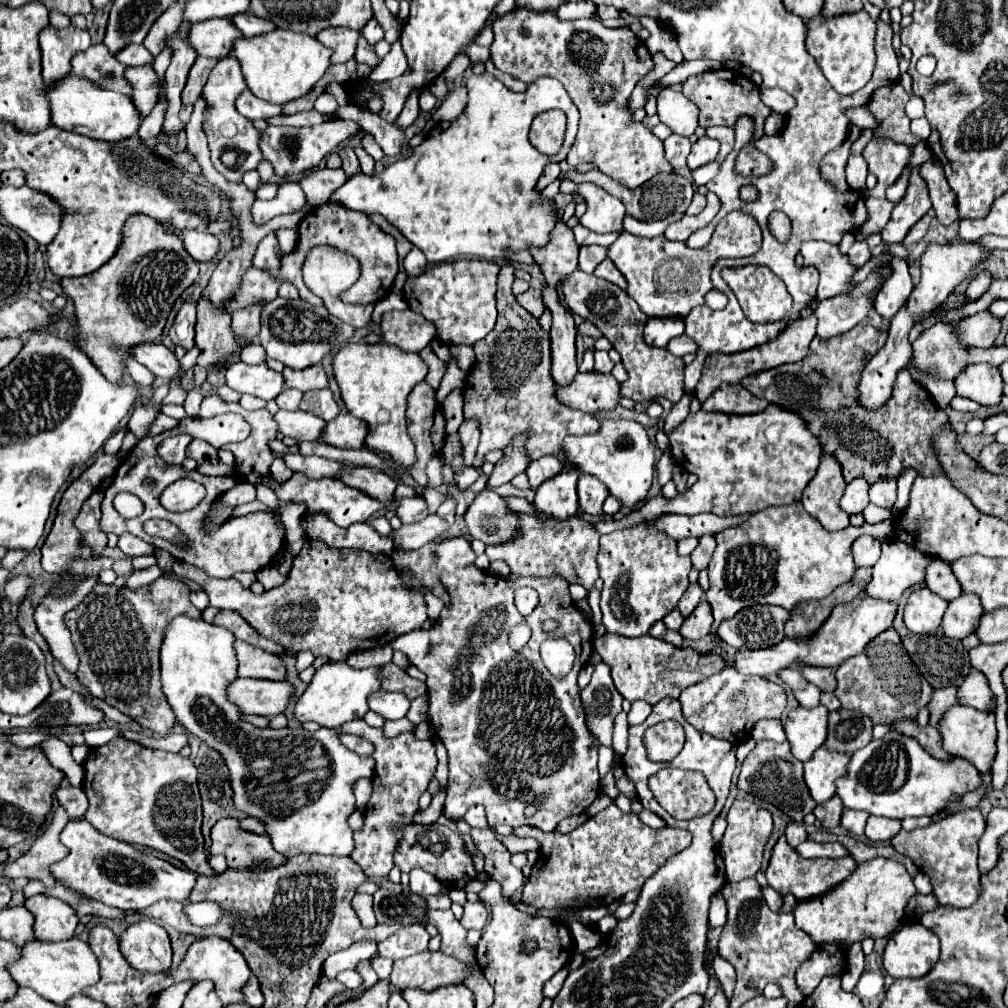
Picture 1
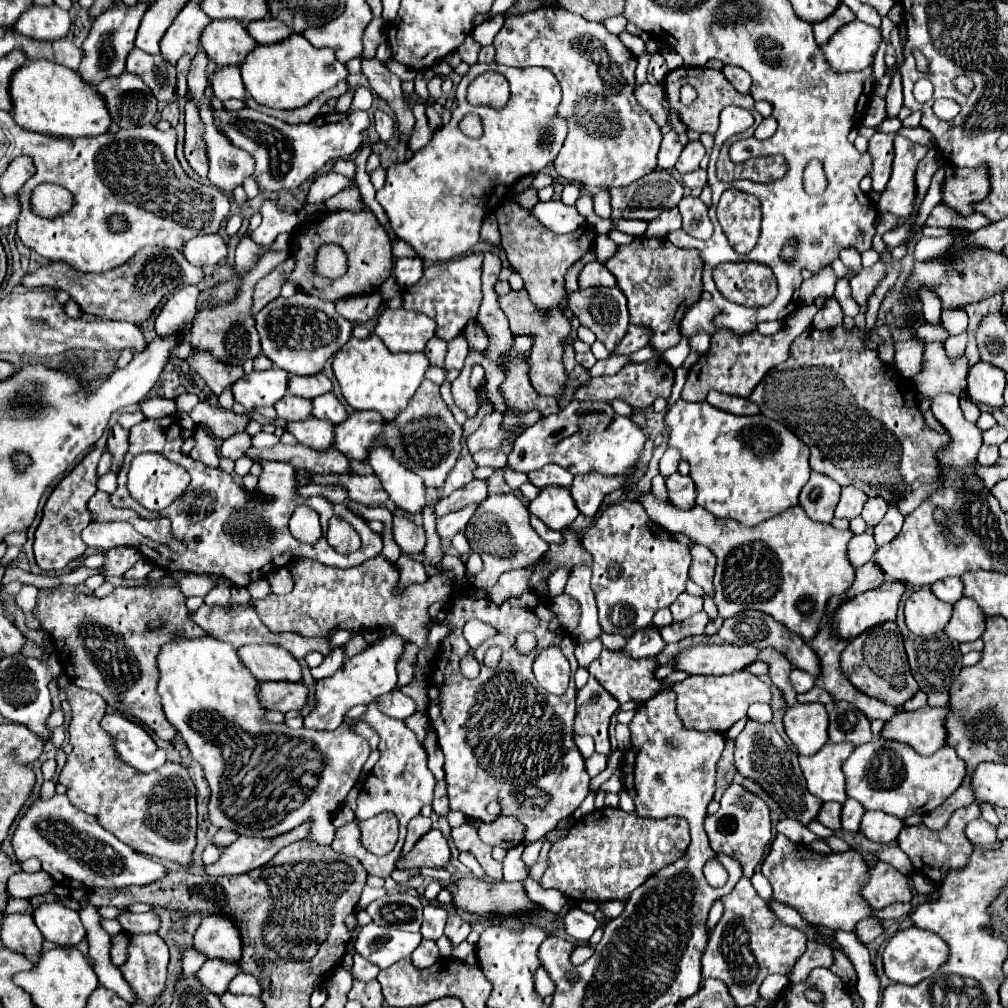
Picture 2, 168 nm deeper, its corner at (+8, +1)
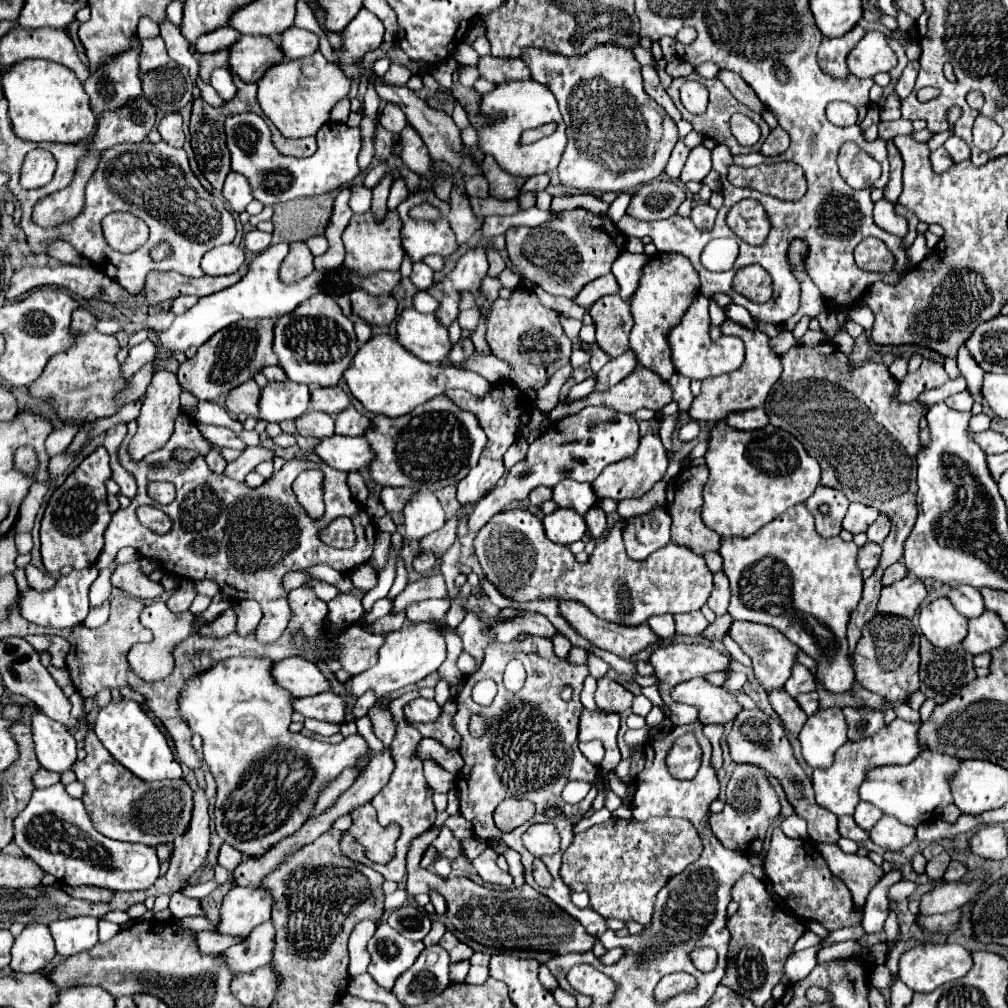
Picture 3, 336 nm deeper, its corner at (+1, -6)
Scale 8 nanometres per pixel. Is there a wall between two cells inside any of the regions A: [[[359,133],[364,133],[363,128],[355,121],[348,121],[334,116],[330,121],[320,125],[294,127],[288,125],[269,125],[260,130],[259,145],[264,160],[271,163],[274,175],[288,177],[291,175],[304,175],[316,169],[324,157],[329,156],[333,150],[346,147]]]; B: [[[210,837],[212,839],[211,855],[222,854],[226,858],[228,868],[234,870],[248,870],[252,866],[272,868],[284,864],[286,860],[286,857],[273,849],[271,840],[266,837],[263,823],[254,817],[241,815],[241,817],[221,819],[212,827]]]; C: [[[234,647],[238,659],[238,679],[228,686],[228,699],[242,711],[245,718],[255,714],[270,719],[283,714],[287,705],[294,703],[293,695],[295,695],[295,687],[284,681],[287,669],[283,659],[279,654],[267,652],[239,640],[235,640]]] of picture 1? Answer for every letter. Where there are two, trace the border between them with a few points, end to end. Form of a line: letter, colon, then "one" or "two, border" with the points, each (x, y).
A: one
B: two, border (239, 817), (238, 825), (242, 829), (265, 836)
C: two, border (238, 678), (252, 677), (283, 680)

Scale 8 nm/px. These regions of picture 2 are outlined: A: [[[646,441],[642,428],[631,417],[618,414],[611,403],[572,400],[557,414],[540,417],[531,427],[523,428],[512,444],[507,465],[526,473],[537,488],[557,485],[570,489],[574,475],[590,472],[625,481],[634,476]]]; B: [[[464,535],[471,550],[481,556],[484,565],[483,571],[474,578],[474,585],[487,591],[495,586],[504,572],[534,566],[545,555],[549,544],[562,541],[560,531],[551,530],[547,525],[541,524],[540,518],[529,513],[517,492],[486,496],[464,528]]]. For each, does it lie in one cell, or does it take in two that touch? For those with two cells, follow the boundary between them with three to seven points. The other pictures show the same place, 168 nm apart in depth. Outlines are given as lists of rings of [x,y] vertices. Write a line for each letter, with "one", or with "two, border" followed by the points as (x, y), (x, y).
A: two, border (525, 472), (538, 469), (545, 464), (555, 463), (561, 465), (573, 475)
B: two, border (530, 514), (528, 516), (530, 525), (548, 544)

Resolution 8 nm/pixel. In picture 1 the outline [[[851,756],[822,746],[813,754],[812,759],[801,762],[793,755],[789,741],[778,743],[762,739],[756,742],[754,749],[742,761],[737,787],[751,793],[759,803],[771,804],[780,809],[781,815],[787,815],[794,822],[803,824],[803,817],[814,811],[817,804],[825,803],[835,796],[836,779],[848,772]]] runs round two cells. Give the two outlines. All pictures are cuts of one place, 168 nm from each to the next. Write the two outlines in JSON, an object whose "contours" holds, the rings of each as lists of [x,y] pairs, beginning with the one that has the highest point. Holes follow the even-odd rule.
{"contours":[[[[770,739],[757,741],[754,749],[742,761],[742,765],[737,787],[751,793],[759,803],[768,803],[777,807],[781,815],[787,815],[799,824],[803,824],[803,817],[817,807],[817,802],[810,796],[805,783],[804,762],[797,760],[793,755],[789,741],[782,743]]],[[[822,746],[813,754],[812,759],[804,762],[805,783],[817,804],[825,803],[835,796],[836,779],[848,772],[851,756]]]]}

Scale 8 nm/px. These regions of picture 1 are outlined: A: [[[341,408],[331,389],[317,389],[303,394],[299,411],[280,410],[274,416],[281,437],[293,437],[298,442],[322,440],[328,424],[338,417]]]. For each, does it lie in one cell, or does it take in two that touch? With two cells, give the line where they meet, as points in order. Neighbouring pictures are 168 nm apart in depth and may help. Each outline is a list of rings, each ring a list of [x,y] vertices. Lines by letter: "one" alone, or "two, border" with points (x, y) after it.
A: two, border (300, 410), (312, 412), (327, 422)

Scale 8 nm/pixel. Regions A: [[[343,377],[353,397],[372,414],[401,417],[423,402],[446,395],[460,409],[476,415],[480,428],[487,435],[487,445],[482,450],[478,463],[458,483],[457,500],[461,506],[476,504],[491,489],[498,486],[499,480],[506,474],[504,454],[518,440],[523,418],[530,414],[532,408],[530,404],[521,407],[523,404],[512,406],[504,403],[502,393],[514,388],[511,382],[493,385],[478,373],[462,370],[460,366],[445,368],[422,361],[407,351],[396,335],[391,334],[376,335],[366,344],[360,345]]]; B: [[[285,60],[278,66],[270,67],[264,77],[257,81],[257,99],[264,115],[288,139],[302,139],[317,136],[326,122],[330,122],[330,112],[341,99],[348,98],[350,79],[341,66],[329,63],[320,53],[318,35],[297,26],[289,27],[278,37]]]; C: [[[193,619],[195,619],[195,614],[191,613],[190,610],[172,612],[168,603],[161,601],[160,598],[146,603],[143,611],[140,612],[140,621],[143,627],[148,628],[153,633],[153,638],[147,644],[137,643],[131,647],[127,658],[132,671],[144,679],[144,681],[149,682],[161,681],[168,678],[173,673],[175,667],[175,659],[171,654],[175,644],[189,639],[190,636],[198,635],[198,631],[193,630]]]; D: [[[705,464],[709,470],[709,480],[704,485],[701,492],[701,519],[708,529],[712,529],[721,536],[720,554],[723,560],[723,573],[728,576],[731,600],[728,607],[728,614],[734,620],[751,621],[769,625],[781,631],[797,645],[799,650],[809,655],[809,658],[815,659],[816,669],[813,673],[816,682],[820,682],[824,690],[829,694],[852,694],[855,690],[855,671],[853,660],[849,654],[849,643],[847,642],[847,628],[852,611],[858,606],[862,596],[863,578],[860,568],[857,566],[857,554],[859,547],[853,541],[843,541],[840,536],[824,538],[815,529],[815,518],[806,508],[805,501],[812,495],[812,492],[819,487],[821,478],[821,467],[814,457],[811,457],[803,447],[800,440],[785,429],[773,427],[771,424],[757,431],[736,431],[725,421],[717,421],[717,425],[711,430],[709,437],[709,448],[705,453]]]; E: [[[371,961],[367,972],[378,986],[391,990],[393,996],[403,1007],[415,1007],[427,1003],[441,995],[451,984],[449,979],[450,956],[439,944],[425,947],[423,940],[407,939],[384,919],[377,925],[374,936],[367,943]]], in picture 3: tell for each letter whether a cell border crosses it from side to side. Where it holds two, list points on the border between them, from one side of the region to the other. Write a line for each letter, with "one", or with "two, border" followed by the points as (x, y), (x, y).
A: two, border (494, 386), (482, 395), (471, 394), (462, 388), (449, 389), (445, 394)
B: two, border (318, 50), (307, 56), (285, 59)
C: one
D: two, border (804, 503), (800, 502), (792, 505), (749, 536), (723, 536), (721, 538)
E: two, border (425, 947), (412, 964), (393, 983), (390, 987), (391, 989)

